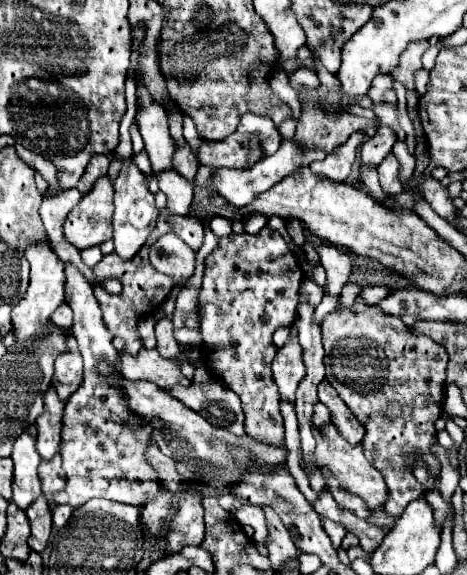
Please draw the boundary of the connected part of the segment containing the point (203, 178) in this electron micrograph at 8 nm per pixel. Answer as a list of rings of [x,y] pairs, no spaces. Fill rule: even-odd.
[[[282,140],[280,148],[278,148],[278,152],[276,152],[274,156],[262,158],[262,160],[258,160],[254,166],[250,166],[250,168],[242,168],[242,170],[220,168],[220,170],[216,170],[216,172],[208,172],[208,168],[200,166],[200,168],[198,168],[198,174],[195,176],[194,184],[196,186],[206,186],[212,179],[215,188],[218,188],[218,194],[220,194],[230,206],[242,208],[242,206],[250,204],[258,194],[262,194],[262,192],[266,192],[268,188],[272,188],[274,184],[278,184],[284,176],[292,174],[296,168],[308,166],[310,162],[314,162],[314,160],[324,160],[324,158],[326,158],[326,154],[320,152],[320,150],[308,152],[308,150],[298,148],[298,146],[294,144],[294,140]]]

